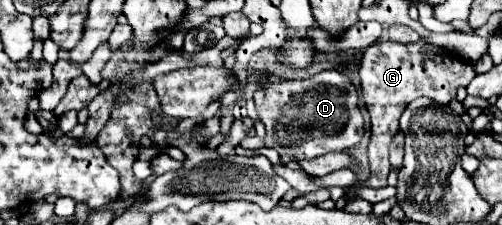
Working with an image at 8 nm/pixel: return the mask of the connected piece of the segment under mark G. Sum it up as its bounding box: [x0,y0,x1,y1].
[347,43,475,203]

